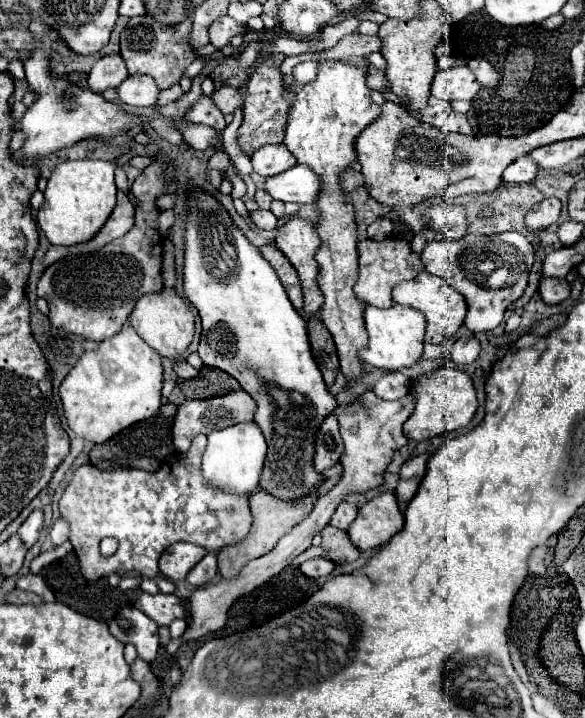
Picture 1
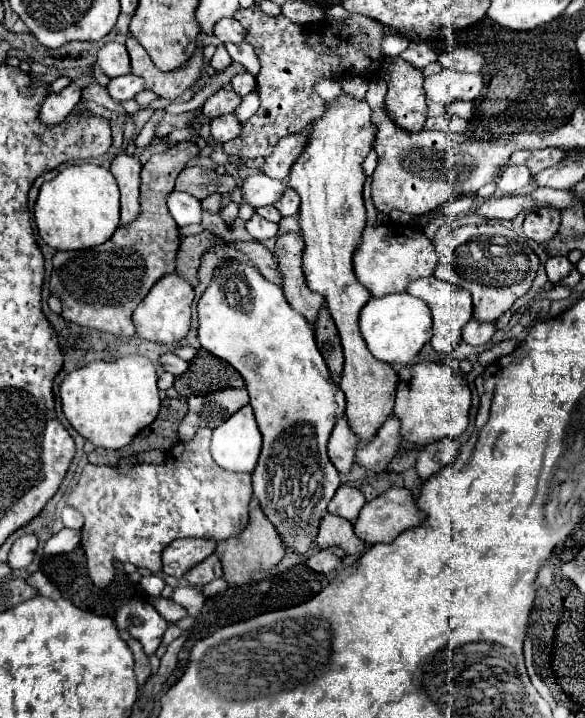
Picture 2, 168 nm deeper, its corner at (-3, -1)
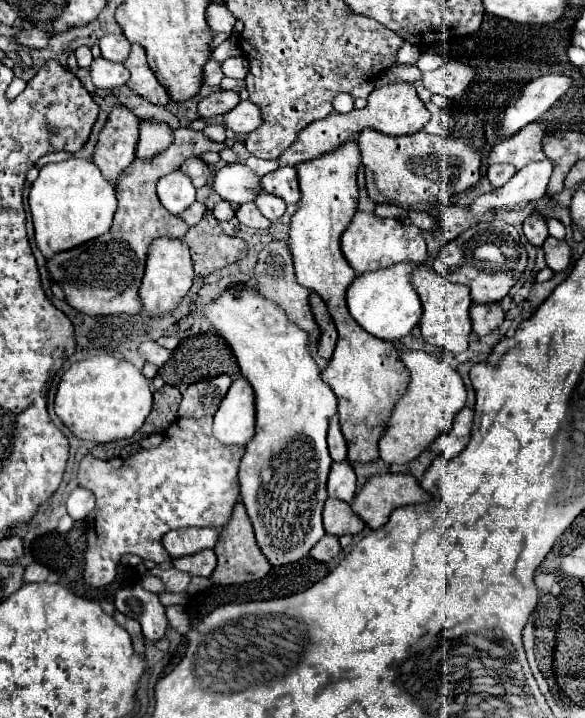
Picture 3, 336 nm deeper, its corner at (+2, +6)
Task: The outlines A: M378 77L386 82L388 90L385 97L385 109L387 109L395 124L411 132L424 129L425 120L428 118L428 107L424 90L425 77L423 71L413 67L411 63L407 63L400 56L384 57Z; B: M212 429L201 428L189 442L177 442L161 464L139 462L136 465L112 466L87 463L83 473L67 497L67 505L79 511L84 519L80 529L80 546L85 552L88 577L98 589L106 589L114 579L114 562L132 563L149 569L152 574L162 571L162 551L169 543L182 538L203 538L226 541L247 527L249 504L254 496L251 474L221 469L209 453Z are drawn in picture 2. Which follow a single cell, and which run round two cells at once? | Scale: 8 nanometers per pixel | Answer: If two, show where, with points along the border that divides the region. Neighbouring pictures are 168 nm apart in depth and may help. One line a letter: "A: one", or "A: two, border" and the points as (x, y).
A: one
B: one

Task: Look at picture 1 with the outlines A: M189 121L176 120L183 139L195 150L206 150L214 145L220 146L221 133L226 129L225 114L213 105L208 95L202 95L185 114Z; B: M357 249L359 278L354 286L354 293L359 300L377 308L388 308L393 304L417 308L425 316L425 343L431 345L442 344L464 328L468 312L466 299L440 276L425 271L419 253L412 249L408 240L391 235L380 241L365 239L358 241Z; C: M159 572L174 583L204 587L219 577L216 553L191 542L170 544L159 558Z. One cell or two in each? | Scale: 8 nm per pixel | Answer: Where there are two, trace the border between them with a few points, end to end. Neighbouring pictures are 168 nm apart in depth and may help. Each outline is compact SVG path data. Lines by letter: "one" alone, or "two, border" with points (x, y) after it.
A: two, border (188, 122), (208, 125), (220, 133)
B: two, border (424, 271), (420, 271), (412, 279), (400, 281), (392, 289), (391, 298), (393, 303)
C: two, border (207, 551), (187, 572), (184, 578), (185, 581)

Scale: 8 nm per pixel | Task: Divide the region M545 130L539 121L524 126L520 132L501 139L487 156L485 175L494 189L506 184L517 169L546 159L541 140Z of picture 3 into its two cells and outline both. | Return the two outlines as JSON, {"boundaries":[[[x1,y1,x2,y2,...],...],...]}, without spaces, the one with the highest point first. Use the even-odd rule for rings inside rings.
{"boundaries":[[[539,121,527,124,520,132,501,139,487,156,485,164,506,163,520,169,531,162,546,159,541,145,544,133,545,130]],[[494,163,492,165,486,165,485,167,485,175,488,177,487,179,490,180,490,184,494,186,494,189,506,184,517,172,517,168,506,163]]]}

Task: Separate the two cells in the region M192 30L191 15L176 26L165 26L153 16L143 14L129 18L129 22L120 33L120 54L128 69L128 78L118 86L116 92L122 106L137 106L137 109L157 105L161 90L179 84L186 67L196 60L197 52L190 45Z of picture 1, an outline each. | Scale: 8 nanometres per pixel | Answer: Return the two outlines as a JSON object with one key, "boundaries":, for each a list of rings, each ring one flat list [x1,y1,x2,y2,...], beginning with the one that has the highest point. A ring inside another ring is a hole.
{"boundaries":[[[148,13,129,18,129,22,120,33,119,52,126,63,129,75,151,76,160,90,179,84,186,67,196,60,197,52,190,45,191,30,190,14,185,15,185,20,176,26,165,26]],[[128,75,128,78,115,88,122,106,137,106,137,109,157,105,158,95,161,90,156,87,156,82,151,76]]]}

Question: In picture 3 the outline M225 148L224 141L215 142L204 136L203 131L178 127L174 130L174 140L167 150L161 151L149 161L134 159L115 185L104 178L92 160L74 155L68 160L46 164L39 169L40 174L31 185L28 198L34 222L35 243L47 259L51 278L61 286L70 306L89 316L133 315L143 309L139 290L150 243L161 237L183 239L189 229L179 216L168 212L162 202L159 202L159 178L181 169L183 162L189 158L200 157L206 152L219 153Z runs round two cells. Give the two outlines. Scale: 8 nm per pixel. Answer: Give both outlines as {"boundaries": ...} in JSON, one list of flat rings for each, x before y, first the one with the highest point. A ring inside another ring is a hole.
{"boundaries":[[[178,127,167,150,149,161,134,159,130,163,114,185,117,210,110,230,103,236,47,259,51,278,61,286,70,306,89,316,133,315,143,309,139,290,150,243,161,237,183,239,189,229,179,216,168,212,159,202,159,178,181,169,189,158,200,157,206,152,219,153,225,148,224,141,215,142,204,136,203,131]],[[72,155,68,160,46,164,39,171,39,176,31,185,28,204,34,222,35,243,44,258,49,259,55,254,81,246,81,244,94,240,98,236,103,236,110,230,114,213,117,210,114,185,104,178,92,160]]]}

